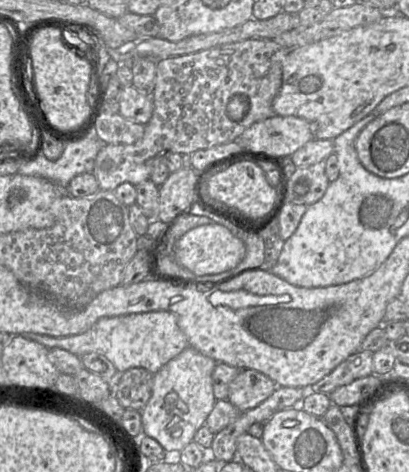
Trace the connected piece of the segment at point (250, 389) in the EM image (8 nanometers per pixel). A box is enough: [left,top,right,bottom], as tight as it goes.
[227,369,277,412]

